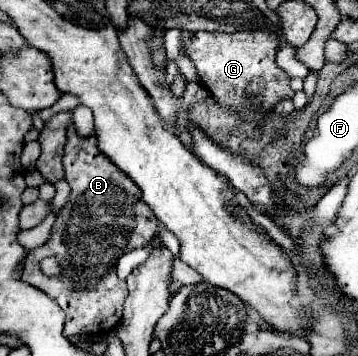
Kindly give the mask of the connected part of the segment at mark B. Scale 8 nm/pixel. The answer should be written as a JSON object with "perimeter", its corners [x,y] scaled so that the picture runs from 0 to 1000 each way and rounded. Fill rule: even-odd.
{"perimeter":[[[196,348],[190,365],[190,399],[179,410],[179,478],[184,478],[184,511],[196,517],[196,551],[190,567],[173,579],[173,590],[156,607],[156,624],[145,635],[140,669],[128,685],[95,697],[73,719],[61,787],[123,826],[134,826],[184,882],[184,910],[179,910],[179,944],[279,944],[307,927],[335,904],[341,893],[341,854],[352,843],[352,787],[335,787],[324,770],[324,730],[341,708],[363,708],[391,691],[413,691],[425,663],[441,646],[441,618],[430,596],[391,562],[391,528],[346,494],[274,416],[268,416],[268,388],[223,388],[207,371],[207,354]],[[151,719],[162,725],[173,747],[168,775],[128,775],[112,758],[112,730]]]}

